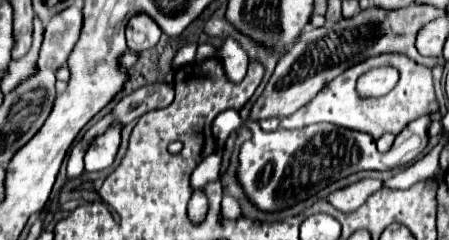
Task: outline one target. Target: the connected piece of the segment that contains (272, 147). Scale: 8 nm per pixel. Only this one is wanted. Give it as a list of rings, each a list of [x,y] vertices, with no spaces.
[[[422,116],[410,122],[402,134],[396,136],[394,146],[382,154],[376,148],[372,136],[364,132],[340,128],[334,124],[312,124],[304,130],[276,130],[264,132],[256,122],[250,120],[252,138],[244,142],[240,150],[238,178],[250,200],[266,212],[276,212],[294,206],[326,188],[326,184],[346,178],[362,170],[392,170],[412,164],[422,150],[428,146],[430,116]]]

